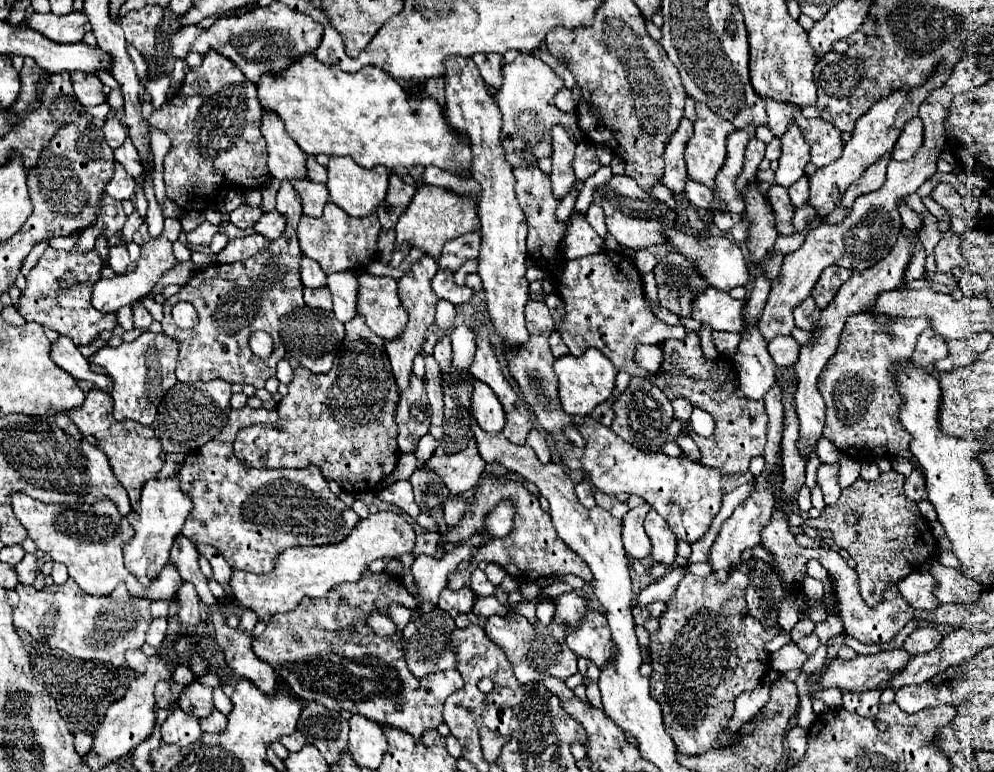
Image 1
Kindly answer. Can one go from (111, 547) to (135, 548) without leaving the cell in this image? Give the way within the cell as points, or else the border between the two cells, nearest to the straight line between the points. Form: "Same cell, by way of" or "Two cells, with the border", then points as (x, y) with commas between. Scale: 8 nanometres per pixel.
Two cells, with the border (127, 516), (129, 522), (132, 523), (134, 536), (124, 545), (124, 563), (126, 568), (135, 577), (136, 582), (144, 587)

